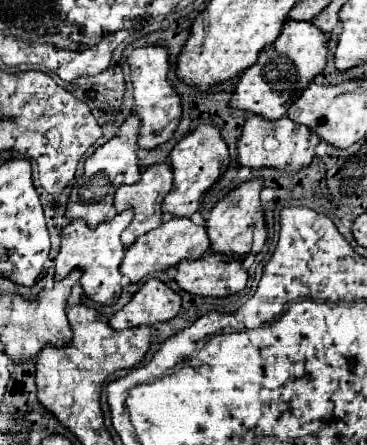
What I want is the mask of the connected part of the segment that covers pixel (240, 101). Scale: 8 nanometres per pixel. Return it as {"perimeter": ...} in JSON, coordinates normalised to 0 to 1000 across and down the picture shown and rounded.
{"perimeter":[[[779,45],[757,90],[719,108],[703,139],[654,171],[621,229],[627,243],[649,243],[659,252],[681,252],[730,270],[768,265],[790,234],[801,234],[801,225],[839,198],[850,175],[883,157],[888,121],[894,76],[872,72],[845,49]]]}

